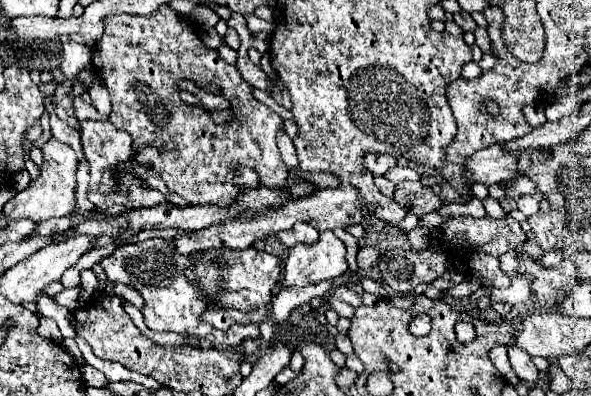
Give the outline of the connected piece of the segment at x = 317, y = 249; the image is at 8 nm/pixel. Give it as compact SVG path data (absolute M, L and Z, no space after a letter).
M329 230L321 232L319 242L311 246L295 246L283 266L283 280L273 287L275 296L285 288L301 288L327 278L337 278L347 270L345 244Z

